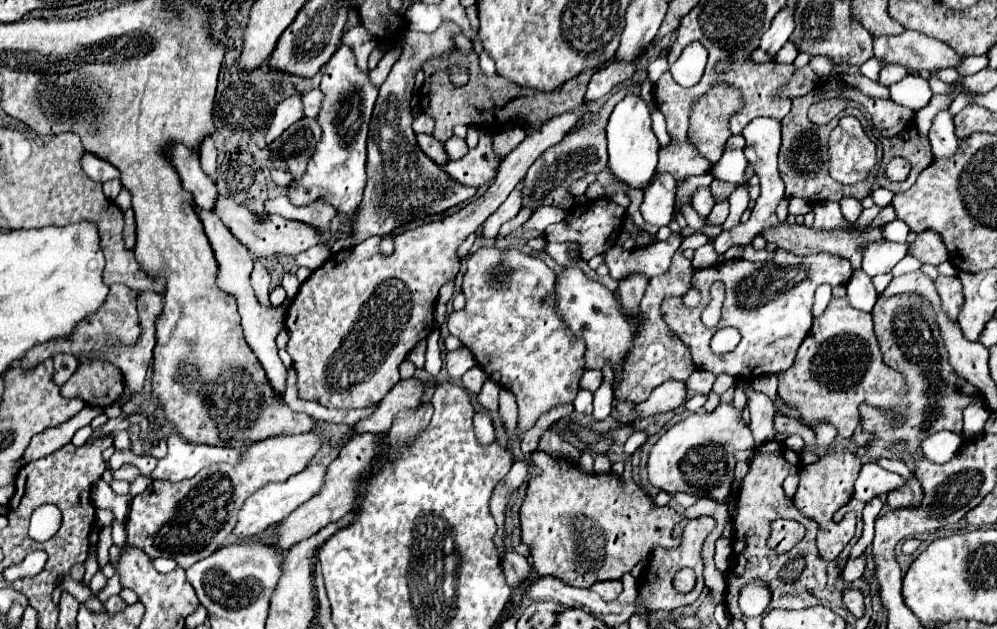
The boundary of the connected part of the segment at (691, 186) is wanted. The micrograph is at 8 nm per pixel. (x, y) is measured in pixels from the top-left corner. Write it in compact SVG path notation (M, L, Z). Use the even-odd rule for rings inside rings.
M706 173L701 176L691 176L682 182L682 184L678 186L676 192L676 211L679 211L682 205L690 204L692 196L698 187L709 186L713 179L710 173Z

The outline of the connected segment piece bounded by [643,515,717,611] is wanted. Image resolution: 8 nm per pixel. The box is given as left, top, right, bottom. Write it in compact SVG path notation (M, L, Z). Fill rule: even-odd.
M700 516L696 519L691 519L683 531L683 539L681 539L681 545L677 549L657 549L653 551L645 571L643 571L643 583L645 583L645 589L643 589L643 603L655 611L655 609L663 609L663 611L673 611L677 607L683 607L683 605L691 605L701 589L705 587L703 583L703 569L705 569L705 563L703 563L703 557L701 557L701 549L703 549L703 543L705 539L709 537L709 533L715 529L715 519L710 516ZM683 567L691 567L697 575L697 583L695 587L689 591L689 593L681 593L673 587L673 577L679 569Z

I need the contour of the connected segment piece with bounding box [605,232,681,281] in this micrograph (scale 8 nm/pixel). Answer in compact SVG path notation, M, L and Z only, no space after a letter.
M673 233L667 241L657 241L647 247L637 249L623 249L621 245L615 245L613 249L605 251L605 263L609 267L609 275L617 281L633 275L643 273L649 279L667 273L667 267L671 267L671 257L681 245L680 233Z

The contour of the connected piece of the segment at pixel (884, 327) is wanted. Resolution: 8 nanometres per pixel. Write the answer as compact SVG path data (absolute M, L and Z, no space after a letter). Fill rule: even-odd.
M899 293L887 301L879 299L873 309L873 321L875 321L875 335L883 353L883 359L889 367L897 369L903 373L909 393L903 401L903 415L907 417L903 425L895 427L893 425L893 415L881 413L875 407L869 407L863 403L859 407L861 415L861 425L863 431L871 431L879 437L879 441L871 443L869 449L869 459L875 461L877 457L889 457L889 459L899 459L891 449L889 443L893 441L907 441L909 443L909 453L905 455L907 459L917 461L921 453L921 441L927 437L939 433L939 431L951 431L961 435L961 413L967 405L975 403L981 399L981 391L973 387L967 379L959 377L953 367L949 365L947 359L947 349L941 339L941 331L935 319L935 309L931 303L919 295L919 293Z

